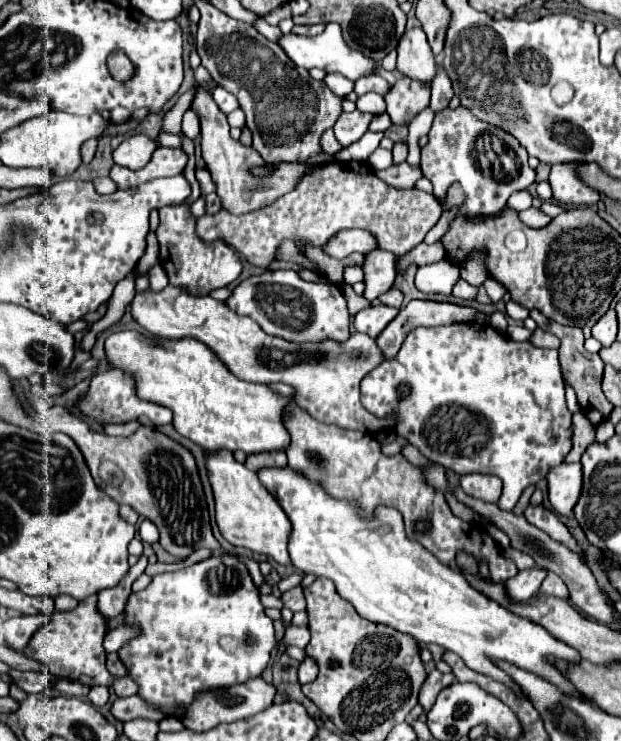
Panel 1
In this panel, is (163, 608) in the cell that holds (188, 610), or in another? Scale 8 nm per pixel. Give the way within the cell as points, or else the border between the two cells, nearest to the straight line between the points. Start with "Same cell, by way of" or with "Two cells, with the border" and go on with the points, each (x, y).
Same cell, by way of (176, 612)

